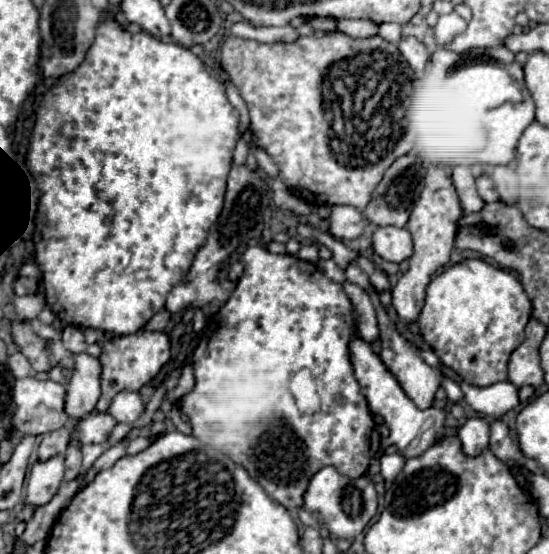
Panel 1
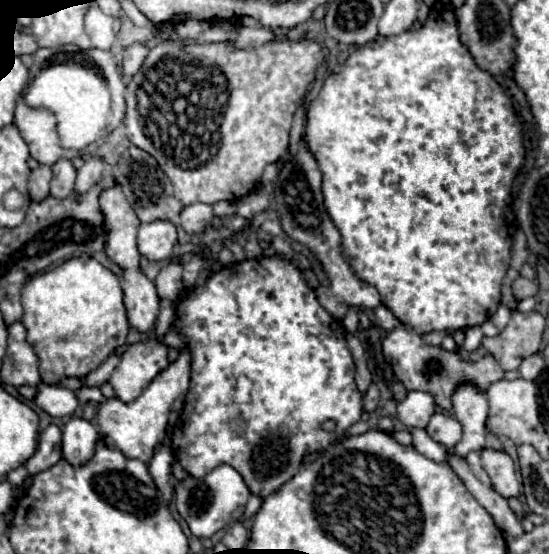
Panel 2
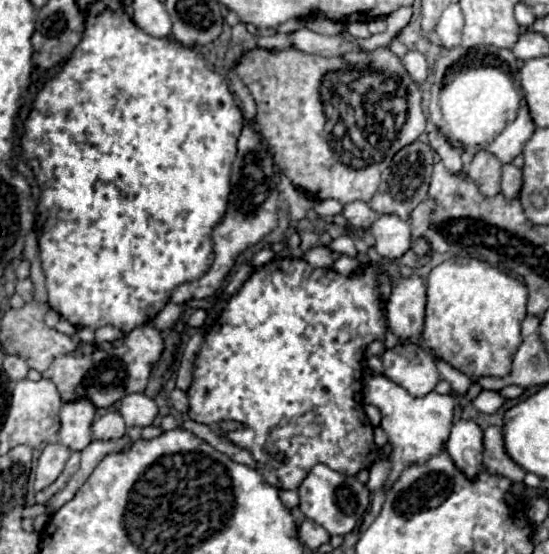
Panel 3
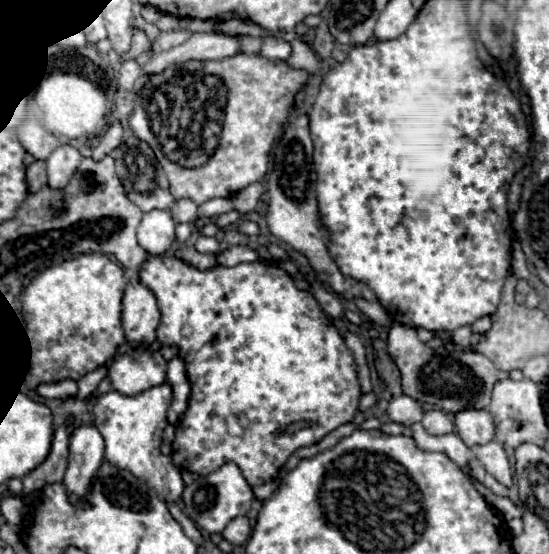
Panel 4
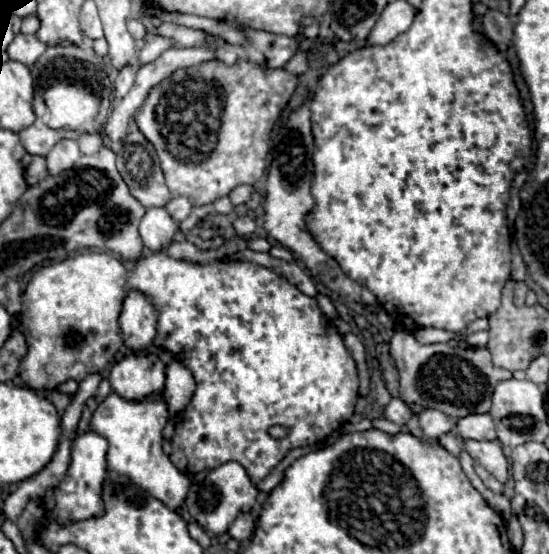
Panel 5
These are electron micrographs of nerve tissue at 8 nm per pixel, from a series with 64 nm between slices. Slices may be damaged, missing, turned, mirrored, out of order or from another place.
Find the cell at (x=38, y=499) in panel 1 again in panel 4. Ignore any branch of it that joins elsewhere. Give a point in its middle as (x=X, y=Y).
(x=493, y=457)

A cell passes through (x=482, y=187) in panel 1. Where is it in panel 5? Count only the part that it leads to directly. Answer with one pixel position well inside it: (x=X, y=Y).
(x=65, y=155)

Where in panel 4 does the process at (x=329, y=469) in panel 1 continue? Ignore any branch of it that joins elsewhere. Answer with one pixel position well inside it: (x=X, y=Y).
(x=213, y=501)

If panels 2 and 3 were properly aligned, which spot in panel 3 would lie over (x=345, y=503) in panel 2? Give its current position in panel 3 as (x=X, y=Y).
(x=203, y=503)

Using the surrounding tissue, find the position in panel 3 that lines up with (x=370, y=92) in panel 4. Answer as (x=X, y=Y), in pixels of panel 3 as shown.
(x=178, y=92)

